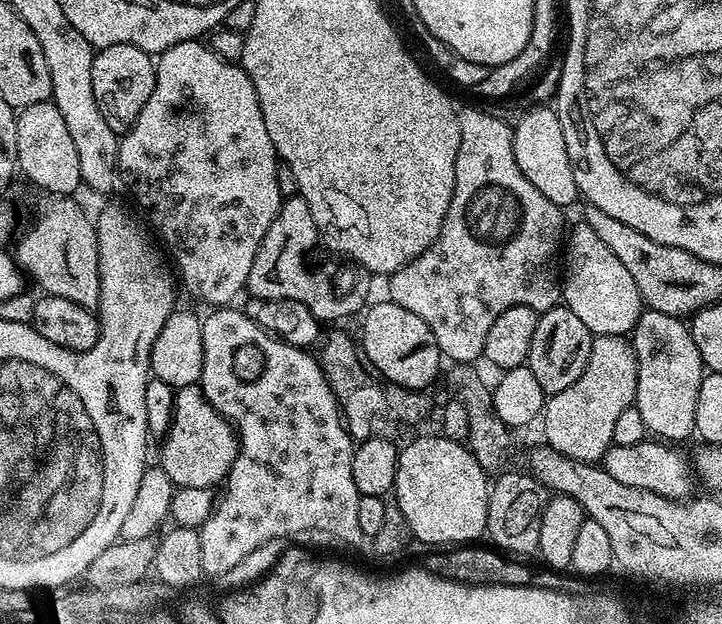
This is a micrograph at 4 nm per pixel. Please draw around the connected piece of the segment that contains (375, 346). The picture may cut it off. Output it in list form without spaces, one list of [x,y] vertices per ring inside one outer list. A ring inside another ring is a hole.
[[[384,298],[381,304],[374,304],[363,313],[364,325],[360,328],[360,336],[358,332],[363,359],[389,385],[413,390],[427,389],[427,384],[434,383],[440,372],[436,365],[440,347],[438,342],[434,342],[434,334],[430,334],[430,326],[426,326],[418,314],[410,314],[410,310],[398,306],[391,298]]]

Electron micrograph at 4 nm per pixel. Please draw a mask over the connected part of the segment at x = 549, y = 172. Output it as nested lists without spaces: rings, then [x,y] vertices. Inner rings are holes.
[[[532,106],[515,121],[512,128],[514,142],[514,158],[518,162],[518,170],[530,178],[530,182],[545,198],[550,198],[561,210],[567,209],[567,204],[578,200],[580,191],[574,182],[574,170],[570,166],[570,154],[566,154],[566,138],[562,138],[562,122],[558,122],[558,114],[552,106]]]

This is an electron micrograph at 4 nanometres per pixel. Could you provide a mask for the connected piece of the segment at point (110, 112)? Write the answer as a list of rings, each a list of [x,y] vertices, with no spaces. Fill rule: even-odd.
[[[119,44],[99,49],[92,57],[92,77],[94,78],[94,98],[102,118],[110,125],[110,130],[123,134],[131,128],[132,123],[142,114],[146,98],[154,90],[156,65],[149,53],[138,50],[138,46]]]

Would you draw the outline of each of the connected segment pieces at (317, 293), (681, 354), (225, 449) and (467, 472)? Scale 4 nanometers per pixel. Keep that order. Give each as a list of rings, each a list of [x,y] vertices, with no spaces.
[[[298,194],[285,199],[254,254],[254,266],[250,266],[246,285],[247,295],[258,300],[302,302],[302,306],[309,308],[320,322],[340,322],[343,316],[359,313],[369,303],[368,287],[373,277],[368,269],[348,262],[344,262],[341,268],[316,264],[312,255],[316,252],[316,243],[321,243],[321,240],[307,202]]]
[[[644,310],[632,328],[630,339],[638,358],[638,390],[634,406],[638,414],[642,414],[645,429],[664,442],[680,442],[676,440],[691,437],[696,430],[694,410],[698,407],[698,386],[702,386],[702,378],[706,375],[702,354],[698,354],[698,346],[694,346],[691,327],[681,317]]]
[[[199,384],[175,389],[172,424],[163,437],[159,467],[170,474],[176,488],[210,488],[223,485],[240,449],[238,433],[225,416],[210,406]]]
[[[435,435],[420,436],[400,448],[394,502],[405,515],[411,535],[424,544],[461,546],[479,541],[488,527],[489,473],[478,466],[467,443]]]

